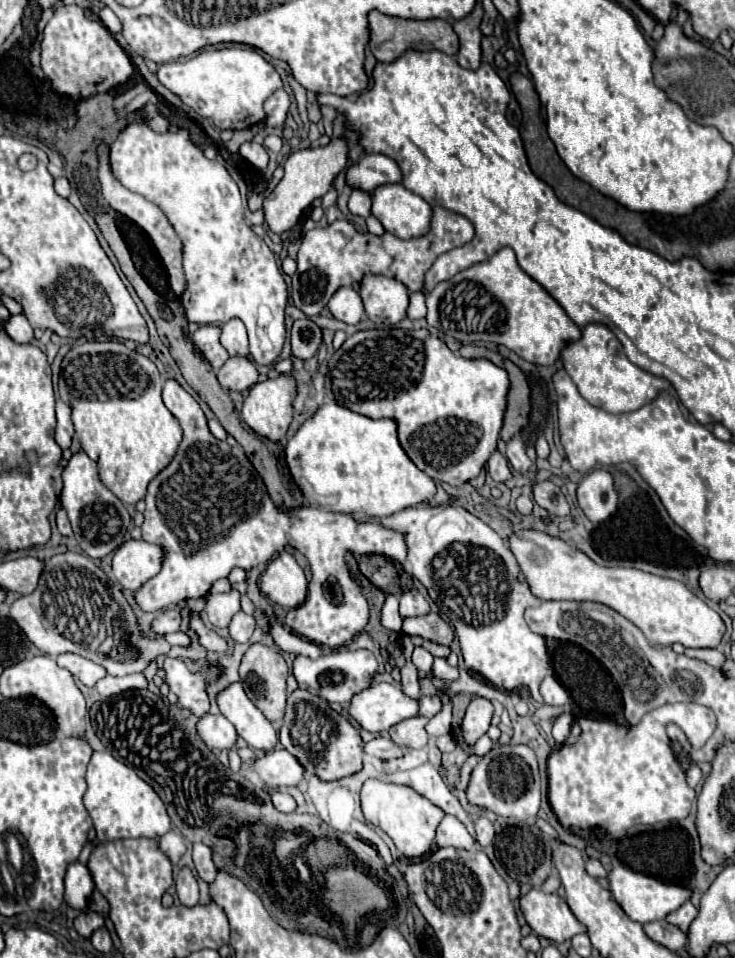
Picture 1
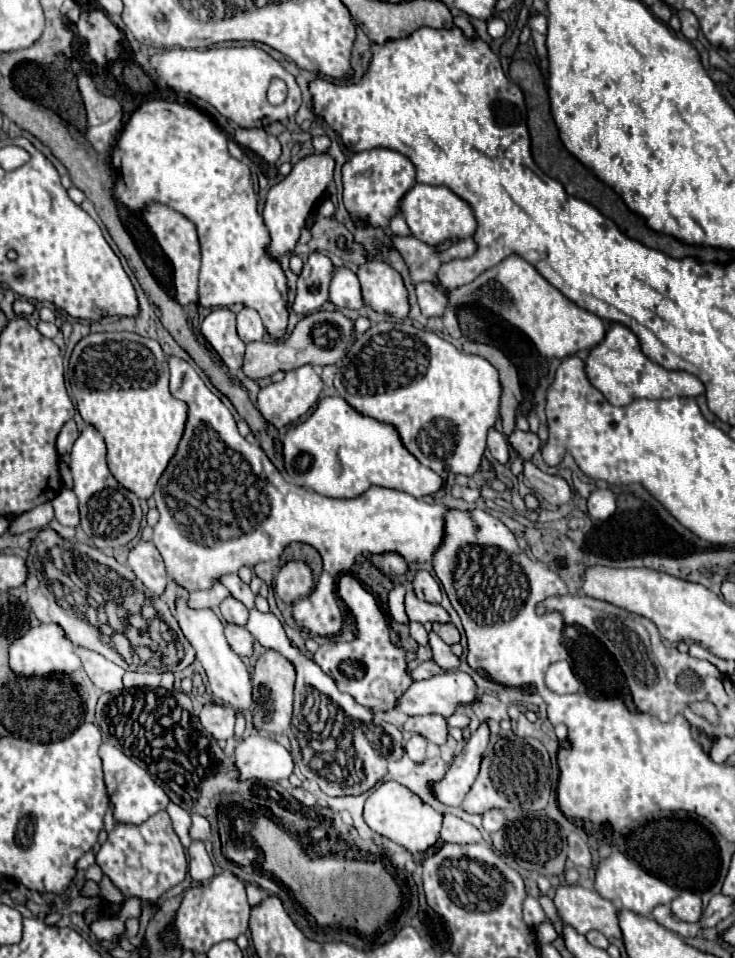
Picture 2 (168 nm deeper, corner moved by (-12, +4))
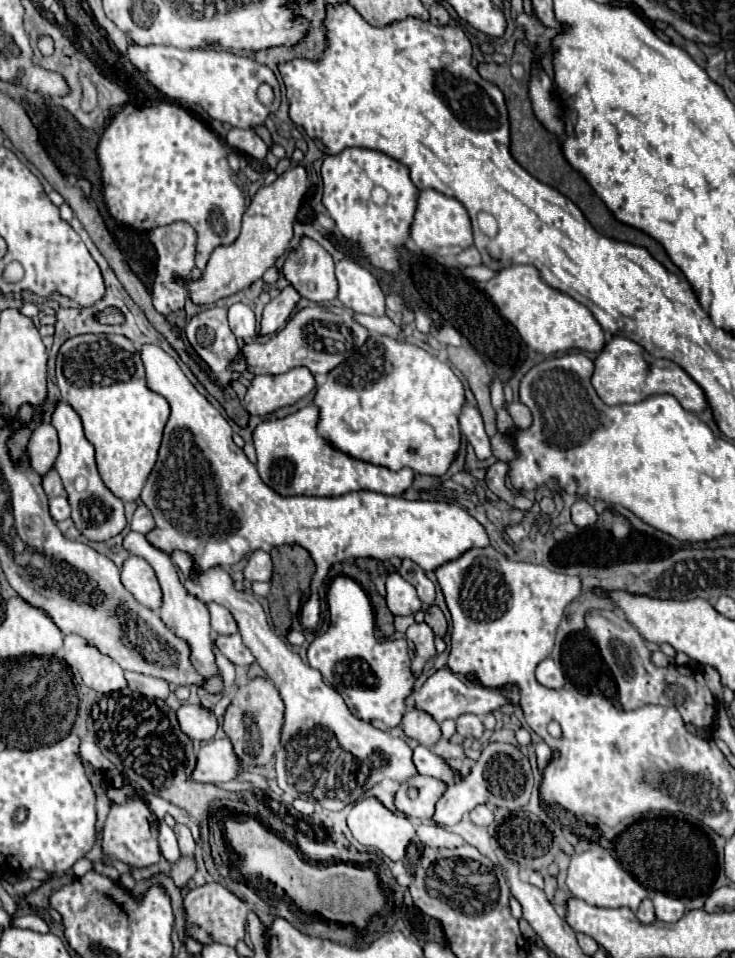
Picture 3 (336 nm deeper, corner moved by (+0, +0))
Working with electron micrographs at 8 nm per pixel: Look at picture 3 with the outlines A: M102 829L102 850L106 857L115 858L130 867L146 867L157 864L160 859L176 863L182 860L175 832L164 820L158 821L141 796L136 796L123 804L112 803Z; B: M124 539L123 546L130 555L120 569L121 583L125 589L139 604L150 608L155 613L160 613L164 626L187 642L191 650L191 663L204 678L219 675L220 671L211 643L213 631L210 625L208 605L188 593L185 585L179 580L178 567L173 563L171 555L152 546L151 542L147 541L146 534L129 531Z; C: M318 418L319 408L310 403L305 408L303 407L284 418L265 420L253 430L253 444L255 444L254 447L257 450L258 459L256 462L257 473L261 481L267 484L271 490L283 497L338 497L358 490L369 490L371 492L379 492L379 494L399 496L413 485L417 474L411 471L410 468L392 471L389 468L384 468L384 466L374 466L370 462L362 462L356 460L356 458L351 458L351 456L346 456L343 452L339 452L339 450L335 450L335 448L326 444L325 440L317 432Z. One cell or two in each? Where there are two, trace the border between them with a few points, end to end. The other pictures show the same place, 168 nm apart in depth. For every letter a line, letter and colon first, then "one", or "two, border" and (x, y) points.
A: two, border (158, 821), (157, 843), (162, 858)
B: two, border (130, 555), (139, 555), (154, 571), (162, 594), (160, 612)
C: one

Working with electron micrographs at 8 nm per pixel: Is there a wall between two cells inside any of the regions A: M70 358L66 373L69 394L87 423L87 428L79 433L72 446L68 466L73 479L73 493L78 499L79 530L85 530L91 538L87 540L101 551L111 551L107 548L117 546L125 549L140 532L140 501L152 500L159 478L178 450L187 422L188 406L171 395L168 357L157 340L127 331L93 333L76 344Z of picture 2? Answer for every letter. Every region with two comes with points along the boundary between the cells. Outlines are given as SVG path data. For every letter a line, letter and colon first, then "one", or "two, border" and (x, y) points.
A: two, border (87, 425), (90, 424), (103, 438), (105, 460), (110, 473), (140, 500)

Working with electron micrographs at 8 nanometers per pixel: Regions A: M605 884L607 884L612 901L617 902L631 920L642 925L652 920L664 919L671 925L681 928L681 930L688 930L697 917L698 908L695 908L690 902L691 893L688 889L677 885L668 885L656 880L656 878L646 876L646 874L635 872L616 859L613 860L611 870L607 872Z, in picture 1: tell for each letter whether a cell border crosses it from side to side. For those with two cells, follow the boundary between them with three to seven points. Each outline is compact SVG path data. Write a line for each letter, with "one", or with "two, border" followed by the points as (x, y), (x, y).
A: two, border (689, 900), (687, 899), (663, 918)

